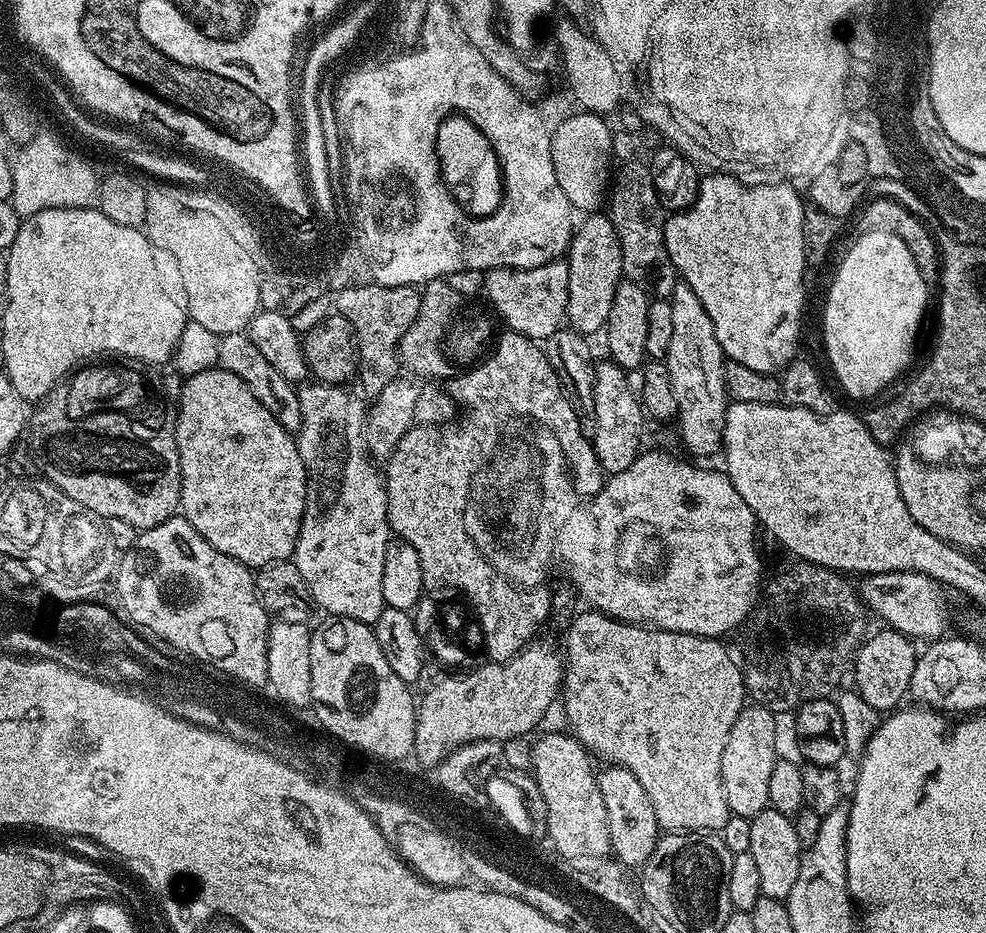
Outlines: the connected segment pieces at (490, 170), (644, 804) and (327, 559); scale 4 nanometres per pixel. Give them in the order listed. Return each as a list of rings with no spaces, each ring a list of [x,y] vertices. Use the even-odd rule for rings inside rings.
[[[448,114],[438,126],[438,134],[436,135],[436,157],[440,163],[440,176],[444,180],[444,184],[448,187],[448,192],[452,195],[453,200],[460,205],[461,208],[468,210],[470,206],[476,202],[474,190],[476,188],[476,180],[496,180],[501,179],[500,162],[496,157],[491,143],[487,140],[486,135],[475,126],[475,119],[460,116],[464,114]]]
[[[608,766],[605,769],[604,773],[601,771],[597,775],[596,781],[598,790],[602,794],[602,803],[606,805],[606,823],[610,825],[613,845],[616,845],[617,852],[630,865],[646,862],[652,855],[652,841],[662,831],[658,818],[654,814],[654,802],[650,802],[650,794],[646,794],[642,782],[638,782],[638,778],[634,778],[634,774],[630,774],[630,770],[619,766]]]
[[[308,382],[298,392],[302,422],[294,439],[308,471],[308,501],[298,530],[294,563],[310,594],[325,613],[375,625],[386,606],[382,598],[382,566],[390,543],[388,491],[384,489],[384,476],[376,473],[377,465],[364,438],[365,401],[348,390],[339,384]]]

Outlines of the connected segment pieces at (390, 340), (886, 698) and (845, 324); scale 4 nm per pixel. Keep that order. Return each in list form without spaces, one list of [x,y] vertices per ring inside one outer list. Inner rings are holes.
[[[373,282],[344,288],[335,293],[334,300],[335,311],[350,322],[356,335],[358,381],[364,387],[363,395],[368,398],[378,397],[382,390],[386,390],[386,386],[390,386],[392,380],[397,379],[401,371],[398,351],[400,339],[406,330],[410,330],[414,318],[418,318],[420,292],[415,287],[391,288]]]
[[[889,626],[883,630],[885,632],[873,631],[861,643],[854,656],[855,691],[860,693],[865,705],[876,714],[891,713],[905,703],[911,686],[911,674],[914,672],[918,657],[918,648],[915,648],[917,645],[909,637]]]
[[[865,231],[864,236],[860,236],[852,244],[852,249],[840,260],[840,265],[836,268],[836,277],[832,280],[832,285],[828,288],[828,301],[824,304],[824,348],[828,351],[828,364],[832,367],[832,372],[836,375],[836,380],[840,383],[840,388],[848,396],[853,396],[856,400],[868,400],[871,396],[876,396],[891,380],[896,380],[900,376],[900,371],[912,360],[912,347],[916,344],[916,335],[920,332],[920,323],[924,320],[924,311],[928,308],[928,292],[930,286],[922,278],[910,250],[906,250],[906,242],[889,232]]]

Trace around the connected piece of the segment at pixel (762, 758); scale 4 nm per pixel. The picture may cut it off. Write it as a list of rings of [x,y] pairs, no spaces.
[[[745,706],[738,718],[734,718],[734,726],[730,726],[730,738],[726,738],[726,750],[722,750],[722,790],[726,794],[728,811],[733,817],[751,818],[769,807],[770,774],[774,774],[778,759],[776,720],[777,713],[766,706]]]

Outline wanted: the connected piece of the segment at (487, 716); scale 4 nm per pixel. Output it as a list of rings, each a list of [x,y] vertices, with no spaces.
[[[533,639],[528,647],[514,658],[503,662],[484,662],[473,672],[461,676],[448,676],[440,680],[424,697],[419,697],[416,714],[416,737],[414,738],[414,760],[424,768],[435,769],[463,744],[473,744],[476,740],[512,740],[516,736],[527,737],[528,731],[547,714],[552,703],[557,703],[564,682],[565,657],[548,640]]]

